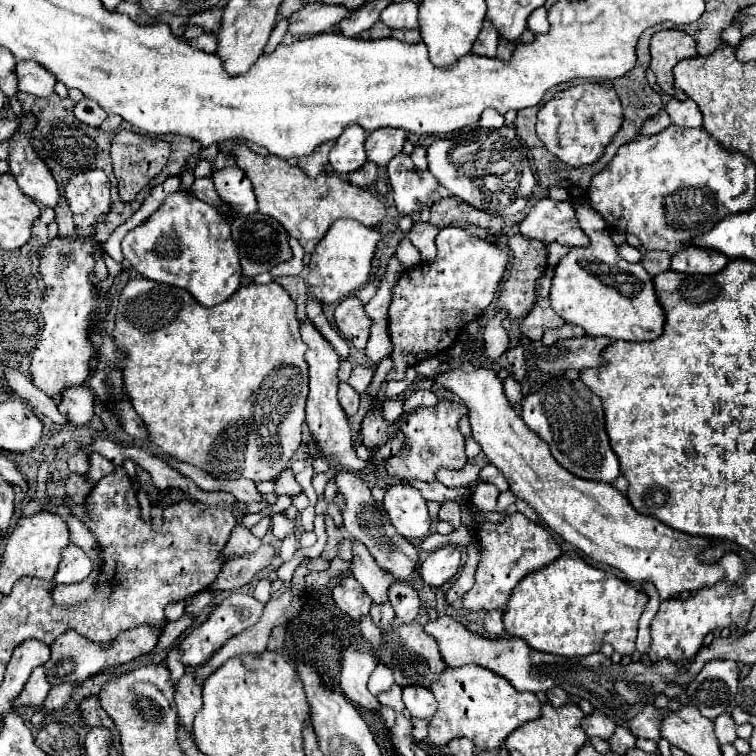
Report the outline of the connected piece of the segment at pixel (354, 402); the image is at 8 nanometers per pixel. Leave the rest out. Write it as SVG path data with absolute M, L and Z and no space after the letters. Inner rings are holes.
M340 384L338 390L338 398L340 398L340 406L344 408L344 412L348 416L354 416L358 412L358 404L360 404L360 396L354 388L350 388L348 384Z

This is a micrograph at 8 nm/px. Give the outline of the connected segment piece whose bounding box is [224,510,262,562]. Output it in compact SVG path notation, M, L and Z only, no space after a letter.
M238 510L234 512L234 518L236 518L236 528L228 540L228 546L224 548L224 562L228 562L230 558L234 556L244 556L244 554L252 554L258 550L258 546L262 544L260 538L256 538L244 524L242 524L242 518L244 514Z

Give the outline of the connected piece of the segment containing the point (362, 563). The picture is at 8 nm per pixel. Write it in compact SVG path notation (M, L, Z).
M352 540L352 552L354 552L354 558L352 558L350 568L352 568L354 578L364 586L364 590L372 598L372 602L376 602L376 604L388 602L386 590L396 578L376 564L376 560L372 558L372 554L366 550L366 546L362 542Z

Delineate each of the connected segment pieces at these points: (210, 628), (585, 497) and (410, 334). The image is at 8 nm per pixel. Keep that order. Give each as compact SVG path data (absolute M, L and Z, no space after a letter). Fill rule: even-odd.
M242 592L230 594L230 596L208 616L208 620L206 620L204 624L196 626L196 628L178 644L178 648L180 648L180 662L182 662L184 666L192 666L192 668L204 666L206 660L210 660L212 654L218 652L228 638L232 638L232 636L244 632L246 628L254 626L254 624L260 620L262 610L264 610L264 604L258 602L254 596L242 594Z
M464 362L460 368L438 376L436 382L460 396L468 406L472 436L488 460L506 476L512 494L530 504L546 526L572 546L580 548L586 556L618 568L626 574L628 582L652 582L658 588L660 601L668 600L682 590L694 592L720 580L736 582L744 576L746 566L738 554L728 552L718 564L704 566L698 554L710 546L708 538L682 534L656 518L638 514L634 506L630 506L628 496L614 486L582 480L558 466L546 442L542 442L510 406L494 370Z
M456 226L442 228L436 236L436 246L438 246L438 254L434 262L430 264L420 262L412 268L406 268L392 286L392 302L388 308L388 332L394 344L392 354L390 354L394 366L386 374L386 382L402 380L410 366L416 366L420 360L438 356L446 352L448 348L452 348L458 342L458 334L466 328L466 324L478 320L488 308L488 304L494 300L494 292L508 264L508 254L500 250L496 244L470 236L466 234L466 230L456 228Z

